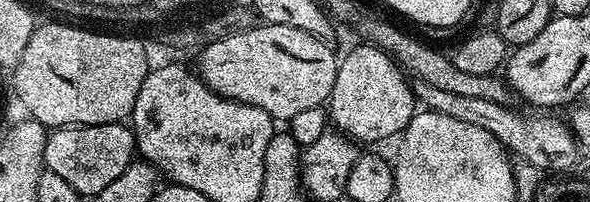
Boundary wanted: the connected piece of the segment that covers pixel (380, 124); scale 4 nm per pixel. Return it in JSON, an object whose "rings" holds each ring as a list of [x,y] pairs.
{"rings":[[[361,44],[341,55],[336,84],[328,103],[328,118],[341,133],[359,144],[382,142],[401,135],[416,113],[416,94],[406,83],[402,66],[387,51],[373,44]]]}

